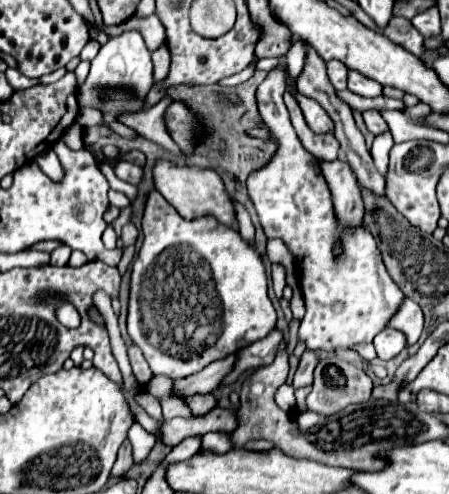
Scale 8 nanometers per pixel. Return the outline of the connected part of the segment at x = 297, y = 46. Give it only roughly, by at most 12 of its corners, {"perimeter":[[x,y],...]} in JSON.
{"perimeter":[[295,42],[287,52],[293,88],[303,70],[305,44]]}

